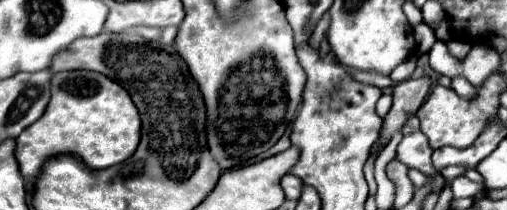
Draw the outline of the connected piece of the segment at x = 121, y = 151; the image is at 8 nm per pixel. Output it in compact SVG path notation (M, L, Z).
M59 72L51 80L51 102L45 114L17 138L17 162L27 180L35 180L45 160L59 154L77 154L89 168L101 170L125 162L137 150L141 116L117 82L95 72Z

